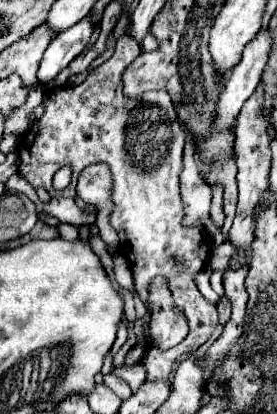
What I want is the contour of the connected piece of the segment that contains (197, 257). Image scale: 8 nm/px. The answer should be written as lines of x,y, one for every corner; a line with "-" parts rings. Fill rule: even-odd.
120,36
116,42
116,52
110,60
106,60
102,66
92,70
88,78
80,86
60,86
50,90
44,96
44,116
34,122
34,126
24,134
24,138
18,144
18,156
20,156
20,176
24,176
34,188
44,186
52,198
76,198
76,180
78,174
90,166
104,162
108,164
112,172
112,226
120,236
120,252
124,252
132,264
132,274
136,282
136,292
140,300
148,302
148,282
162,274
170,280
170,290
174,294
176,304
184,310
190,332
188,336
174,348
170,350
160,350
160,348
150,348
146,356
142,358
142,364
146,366
148,380
158,380
166,378
170,374
170,368
176,358
182,354
200,348
212,334
214,326
218,324
218,312
212,302
208,302
196,282
194,274
200,272
210,258
210,246
206,244
202,230
192,226
184,228
182,222
182,200
178,192
178,176
182,170
182,148
184,148
184,132
180,128
180,122
176,118
176,110
172,106
172,100
168,98
168,92
164,90
148,90
140,98
128,98
122,94
122,72
124,68
140,54
140,46
136,44
134,38
130,36
-
62,166
72,168
72,182
64,190
54,190
52,188
52,178
56,170

